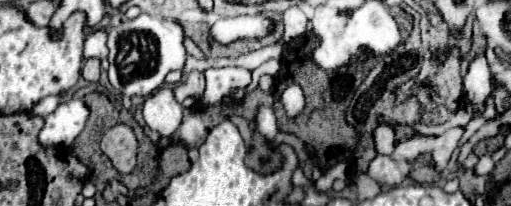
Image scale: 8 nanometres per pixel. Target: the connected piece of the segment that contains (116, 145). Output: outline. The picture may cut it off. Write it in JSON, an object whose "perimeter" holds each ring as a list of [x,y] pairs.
{"perimeter":[[[116,124],[112,126],[100,142],[102,152],[112,160],[114,168],[120,174],[128,174],[134,170],[136,166],[136,150],[138,150],[138,142],[136,136],[132,132],[130,126],[126,124]]]}

